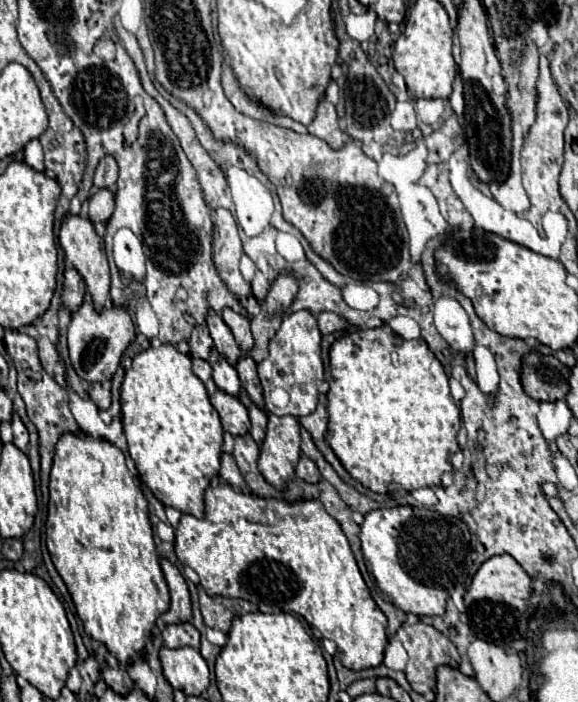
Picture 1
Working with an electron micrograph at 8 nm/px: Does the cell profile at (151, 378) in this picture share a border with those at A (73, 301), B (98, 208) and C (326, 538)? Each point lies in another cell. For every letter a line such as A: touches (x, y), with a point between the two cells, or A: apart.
A: apart
B: apart
C: touches (204, 507)

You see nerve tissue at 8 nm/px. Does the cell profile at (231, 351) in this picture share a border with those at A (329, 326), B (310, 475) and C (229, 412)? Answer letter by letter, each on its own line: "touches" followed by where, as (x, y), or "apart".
A: apart
B: apart
C: apart

